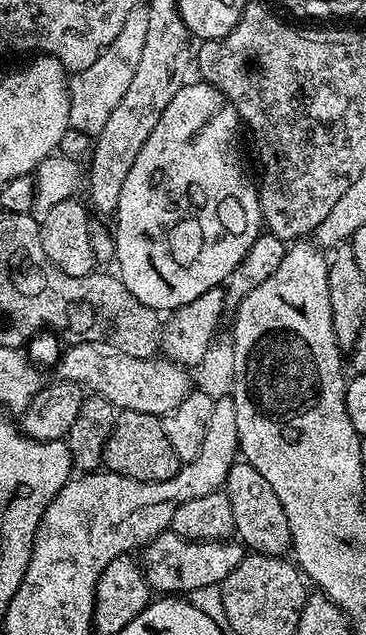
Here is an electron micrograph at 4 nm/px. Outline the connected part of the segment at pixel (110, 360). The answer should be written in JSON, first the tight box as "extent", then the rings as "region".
{"extent":[56,342,188,417],"region":[[[81,342],[68,346],[56,362],[56,375],[81,384],[92,394],[101,396],[119,411],[136,411],[162,417],[175,409],[187,396],[188,368],[180,367],[165,357],[129,357],[111,348],[108,342]]]}

